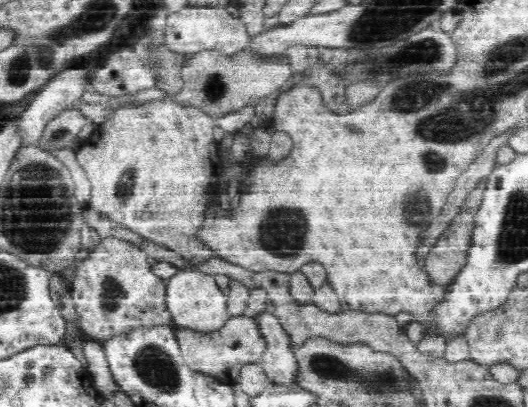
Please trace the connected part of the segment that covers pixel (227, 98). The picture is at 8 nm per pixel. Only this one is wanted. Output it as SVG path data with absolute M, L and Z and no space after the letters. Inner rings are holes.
M250 48L237 51L234 55L224 55L220 50L204 50L185 56L180 67L181 78L204 112L222 117L226 113L239 111L247 106L256 106L293 75L289 62L280 54L262 54Z

